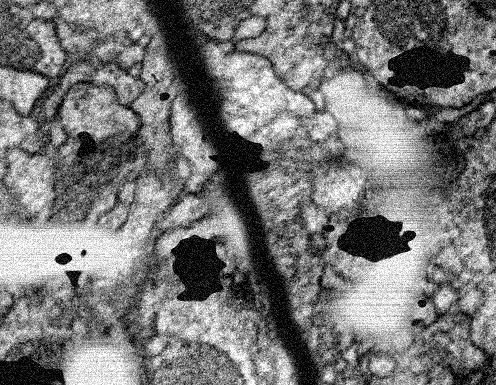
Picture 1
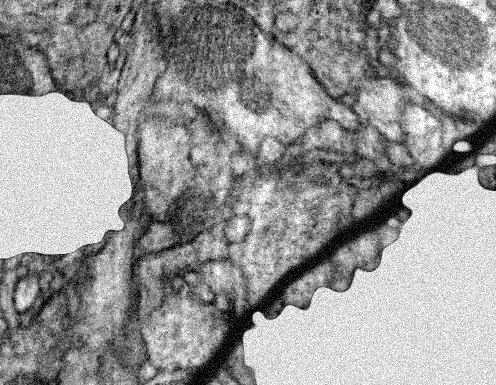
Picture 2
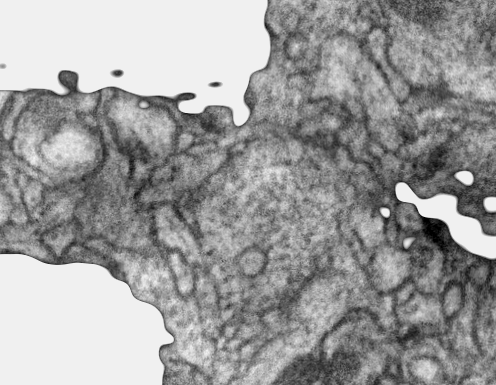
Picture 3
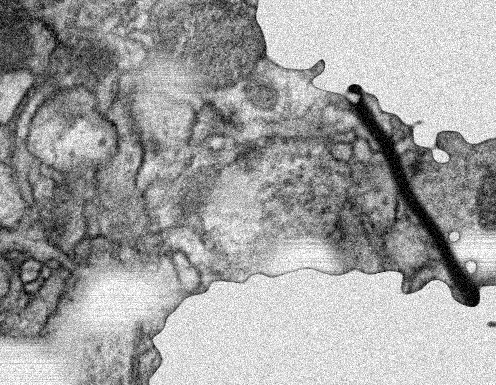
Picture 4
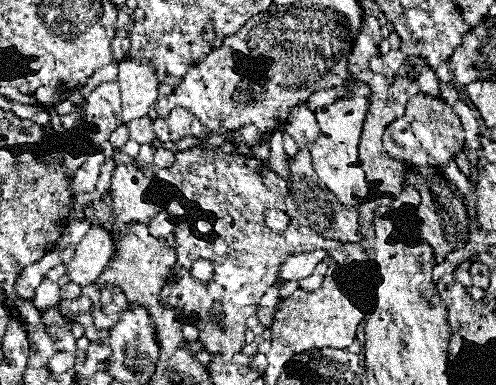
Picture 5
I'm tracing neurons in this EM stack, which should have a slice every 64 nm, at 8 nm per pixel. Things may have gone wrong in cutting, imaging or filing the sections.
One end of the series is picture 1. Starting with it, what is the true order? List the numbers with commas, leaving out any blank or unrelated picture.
1, 2, 5, 4, 3

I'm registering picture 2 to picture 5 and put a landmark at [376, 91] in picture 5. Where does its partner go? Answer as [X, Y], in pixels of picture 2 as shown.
[125, 109]

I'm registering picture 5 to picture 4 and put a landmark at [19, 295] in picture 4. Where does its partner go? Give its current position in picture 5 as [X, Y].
[488, 304]

